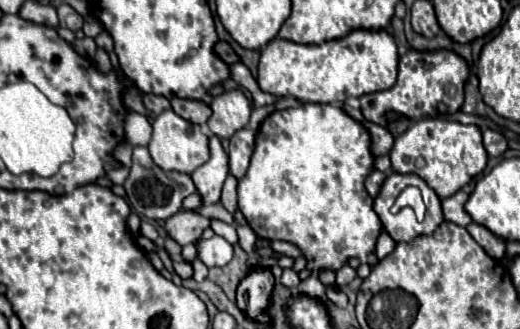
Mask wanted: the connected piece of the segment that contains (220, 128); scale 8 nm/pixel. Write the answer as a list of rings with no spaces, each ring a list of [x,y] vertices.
[[[239,89],[223,91],[221,95],[211,99],[213,115],[207,121],[207,127],[219,139],[229,139],[235,131],[247,127],[251,115],[251,103],[247,95]]]

